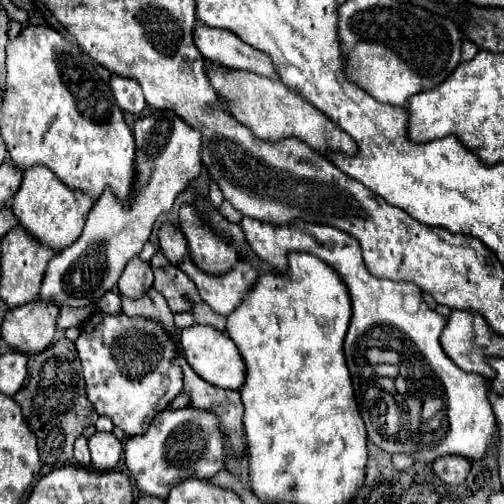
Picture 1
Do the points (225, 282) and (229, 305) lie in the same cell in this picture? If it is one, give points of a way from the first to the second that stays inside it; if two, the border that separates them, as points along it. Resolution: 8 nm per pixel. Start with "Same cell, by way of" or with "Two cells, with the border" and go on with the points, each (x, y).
Same cell, by way of (227, 293)

